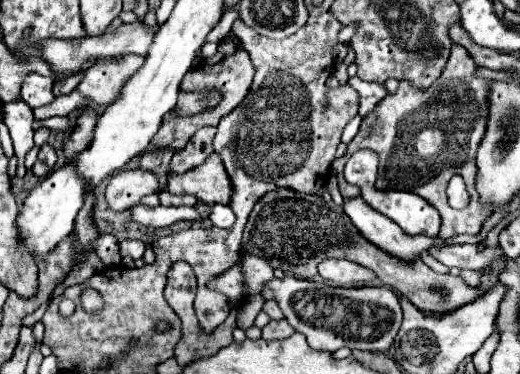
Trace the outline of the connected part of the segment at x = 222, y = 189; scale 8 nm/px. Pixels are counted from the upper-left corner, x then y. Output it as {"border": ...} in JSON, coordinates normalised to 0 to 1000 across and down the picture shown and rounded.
{"border":[[[404,412],[385,444],[354,460],[354,465],[323,465],[323,513],[331,519],[377,519],[385,540],[400,545],[438,545],[442,535],[442,476],[435,476],[435,455],[419,412]]]}

